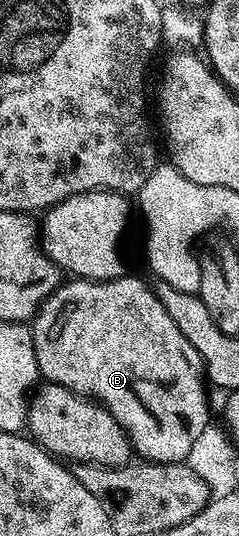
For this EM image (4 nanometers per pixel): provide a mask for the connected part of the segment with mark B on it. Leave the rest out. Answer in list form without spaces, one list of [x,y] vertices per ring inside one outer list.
[[[124,276],[111,278],[108,282],[67,281],[64,281],[49,295],[33,319],[35,355],[37,356],[40,375],[46,381],[56,382],[57,385],[69,388],[73,393],[82,394],[83,397],[92,399],[98,405],[105,407],[117,420],[117,424],[121,424],[121,428],[127,431],[127,439],[131,442],[131,449],[138,457],[140,454],[140,459],[161,463],[182,463],[184,460],[190,459],[191,449],[197,441],[197,436],[201,435],[201,432],[212,421],[211,414],[207,411],[208,387],[205,385],[203,361],[197,352],[197,348],[193,348],[193,344],[189,344],[189,340],[185,340],[185,335],[181,333],[181,328],[177,328],[177,324],[173,324],[173,320],[169,317],[169,312],[165,312],[165,304],[161,304],[161,300],[155,295],[154,289],[150,285],[146,286],[141,279]]]

